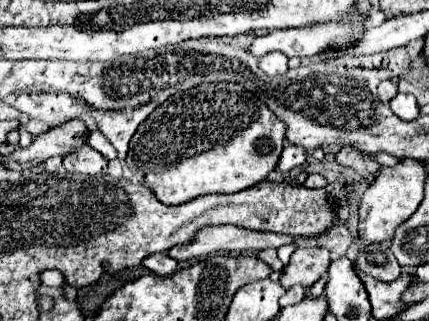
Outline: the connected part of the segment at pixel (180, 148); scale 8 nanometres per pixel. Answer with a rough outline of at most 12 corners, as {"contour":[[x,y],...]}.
{"contour":[[241,84],[167,98],[127,166],[161,204],[263,182],[285,126]]}

